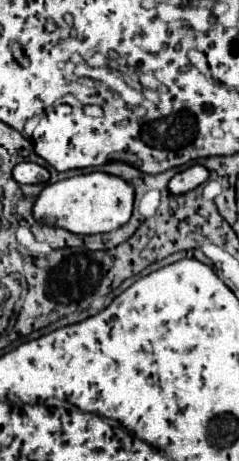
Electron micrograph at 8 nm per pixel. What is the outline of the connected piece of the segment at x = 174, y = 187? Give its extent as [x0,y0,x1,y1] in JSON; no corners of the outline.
[169,164,209,196]

